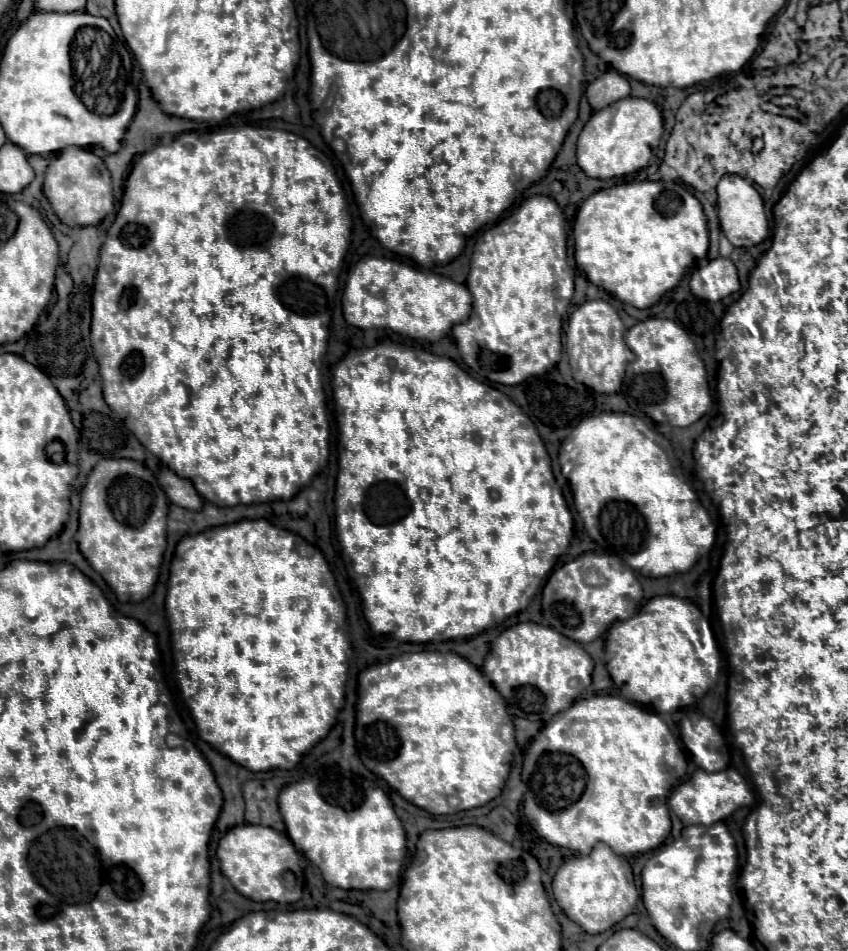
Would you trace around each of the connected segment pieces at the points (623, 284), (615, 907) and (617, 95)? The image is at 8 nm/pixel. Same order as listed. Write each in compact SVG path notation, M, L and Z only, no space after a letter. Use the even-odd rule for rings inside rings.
M635 181L595 191L575 217L575 261L587 279L637 309L655 305L691 267L707 257L709 234L701 203L675 181Z
M605 843L595 845L585 857L579 855L565 861L553 877L553 895L565 915L591 935L603 933L621 923L635 909L639 899L635 885L629 881L623 859L615 855Z
M615 69L597 77L585 91L587 101L595 111L603 109L603 107L611 105L613 101L619 101L627 95L629 95L629 81Z

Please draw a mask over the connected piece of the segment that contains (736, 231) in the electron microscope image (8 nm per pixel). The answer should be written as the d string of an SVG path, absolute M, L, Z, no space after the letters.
M725 175L717 185L717 193L719 193L719 199L717 199L719 223L725 237L735 247L753 247L761 243L769 233L769 225L767 225L767 217L763 209L763 199L757 193L757 189L739 175Z

